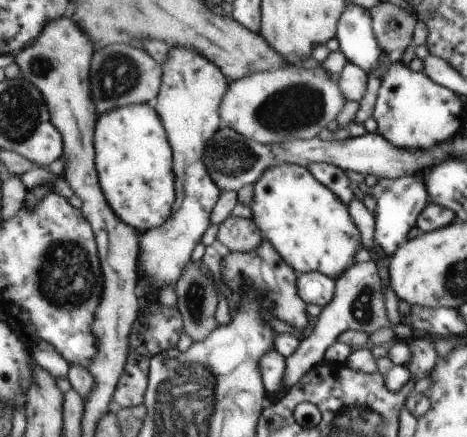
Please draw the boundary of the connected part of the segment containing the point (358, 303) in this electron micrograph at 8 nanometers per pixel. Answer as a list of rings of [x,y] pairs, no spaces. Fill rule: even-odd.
[[[373,260],[354,263],[335,279],[335,287],[331,301],[320,308],[319,315],[315,319],[315,325],[310,334],[307,334],[299,341],[296,350],[291,353],[284,361],[285,371],[283,373],[283,393],[279,393],[279,397],[283,397],[290,387],[293,387],[304,373],[307,373],[311,367],[317,365],[323,360],[325,350],[337,340],[337,335],[345,330],[353,330],[361,333],[370,334],[377,329],[387,327],[391,331],[395,331],[395,335],[408,341],[411,335],[411,328],[405,324],[392,324],[385,315],[384,297],[381,294],[381,283],[379,283],[379,275],[377,275],[377,267]]]

